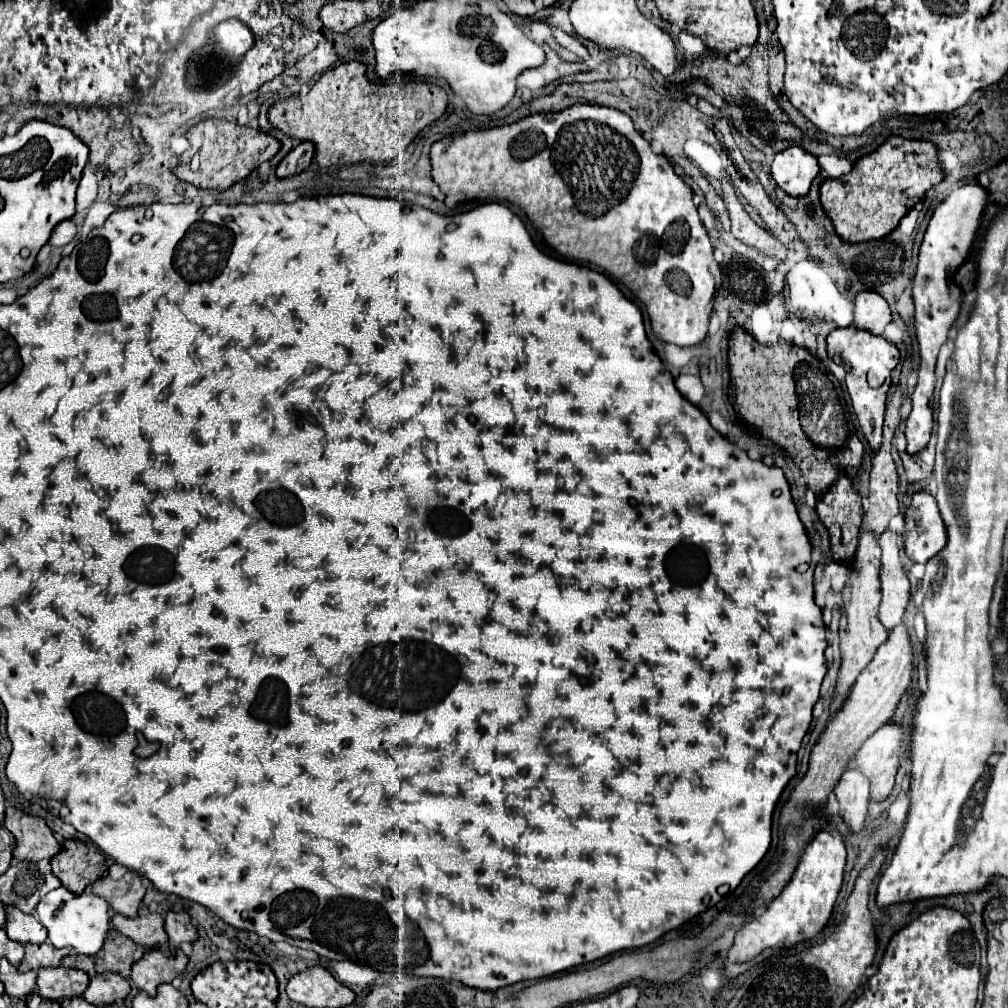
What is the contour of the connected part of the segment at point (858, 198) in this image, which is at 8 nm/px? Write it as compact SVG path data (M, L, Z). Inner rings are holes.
M891 136L875 152L855 162L853 170L821 184L821 206L831 218L835 232L849 244L883 238L897 228L899 220L925 196L929 188L943 180L935 144L925 140L905 140Z

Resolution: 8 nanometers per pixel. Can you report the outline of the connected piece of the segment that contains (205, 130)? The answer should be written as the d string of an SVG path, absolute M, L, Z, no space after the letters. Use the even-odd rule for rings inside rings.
M219 118L201 120L199 124L195 124L187 132L187 140L189 140L191 148L179 156L179 164L173 172L179 180L191 182L193 186L205 188L205 190L225 190L225 188L229 188L237 180L249 176L251 170L257 168L261 162L271 160L281 148L279 140L275 140L271 134L265 134L261 130L253 130L249 126L239 126L237 122L219 120ZM195 154L201 156L201 166L199 166L197 172L193 172L189 168L189 162Z

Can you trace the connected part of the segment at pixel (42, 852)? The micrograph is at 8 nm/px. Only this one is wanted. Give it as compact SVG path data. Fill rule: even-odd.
M7 808L3 826L11 830L17 840L13 858L21 862L39 862L51 860L61 852L61 844L55 840L53 830L45 824L43 818L23 814L19 808Z

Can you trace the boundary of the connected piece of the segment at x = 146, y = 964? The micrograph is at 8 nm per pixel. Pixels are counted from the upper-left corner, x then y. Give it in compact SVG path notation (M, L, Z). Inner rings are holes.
M153 948L132 966L131 981L139 990L155 996L161 982L171 982L175 978L173 954L167 948Z

